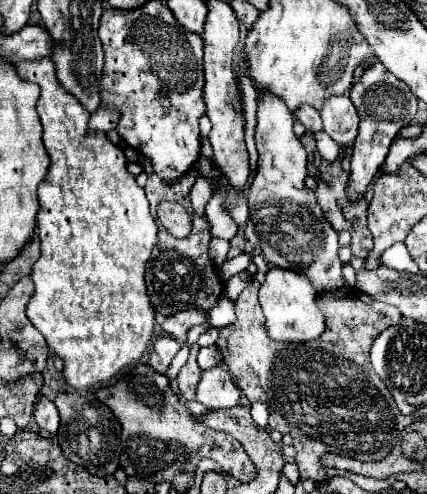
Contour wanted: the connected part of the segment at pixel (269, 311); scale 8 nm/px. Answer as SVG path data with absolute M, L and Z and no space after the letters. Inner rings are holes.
M271 267L265 275L265 281L259 289L259 303L265 313L265 327L271 339L275 341L289 341L289 343L303 343L317 339L325 331L325 317L315 305L317 293L313 291L309 279L295 271Z

